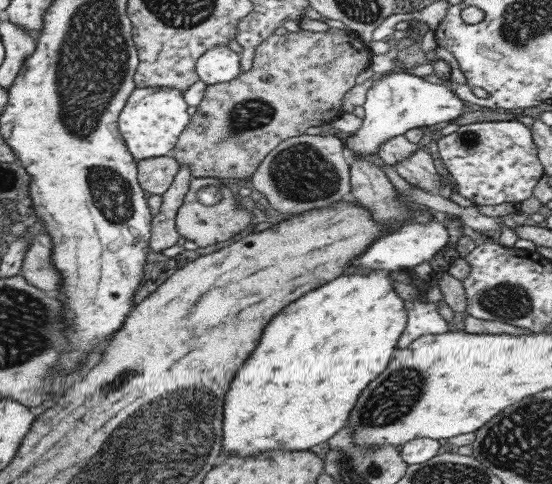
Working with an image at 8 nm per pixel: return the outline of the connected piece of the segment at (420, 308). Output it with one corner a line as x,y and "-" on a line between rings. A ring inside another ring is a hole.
423,297
414,303
404,302
404,310
407,318
406,325
404,325
404,329
402,329
400,337
398,337
396,348
407,347
410,342
424,334
442,334
448,330
446,321
440,317
440,313
438,313
438,309
436,309
436,303
430,303

